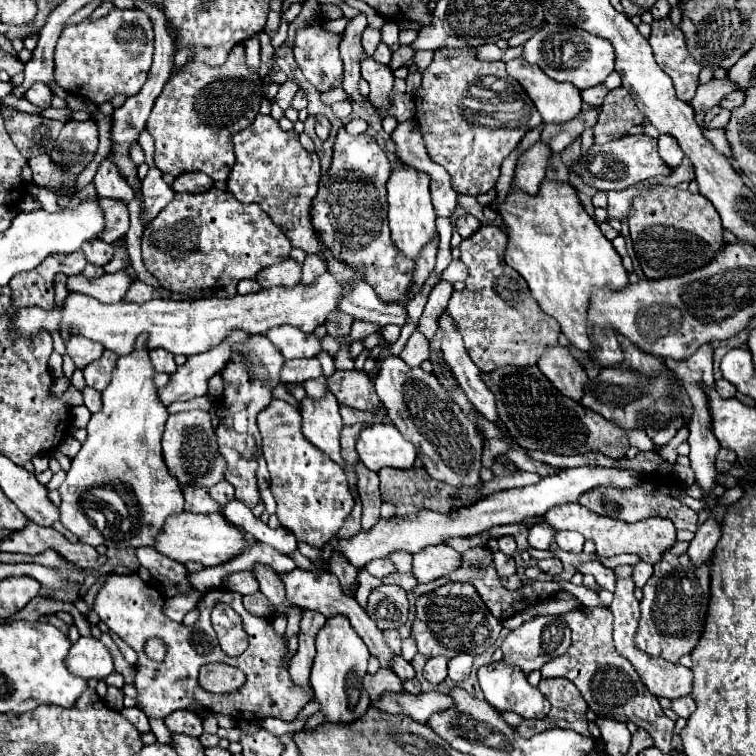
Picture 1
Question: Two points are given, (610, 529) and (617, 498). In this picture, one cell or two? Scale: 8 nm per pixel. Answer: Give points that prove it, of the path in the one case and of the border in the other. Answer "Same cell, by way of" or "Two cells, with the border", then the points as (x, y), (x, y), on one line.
Two cells, with the border (578, 502), (583, 507), (589, 509), (589, 511), (597, 513), (597, 515), (611, 517), (611, 519), (627, 523), (636, 523), (637, 521), (654, 517)

